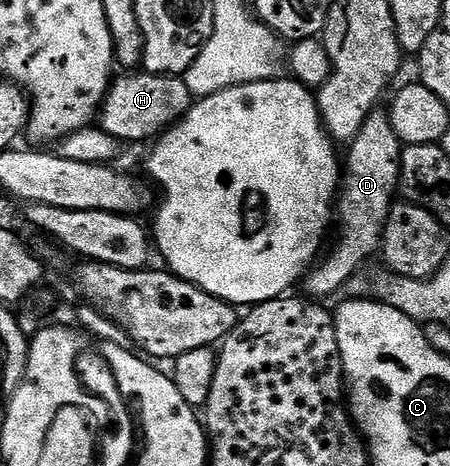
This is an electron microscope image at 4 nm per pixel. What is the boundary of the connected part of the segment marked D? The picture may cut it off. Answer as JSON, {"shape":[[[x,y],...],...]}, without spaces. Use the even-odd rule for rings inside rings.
{"shape":[[[376,110],[372,112],[371,117],[365,122],[365,126],[361,128],[354,140],[350,141],[347,152],[347,160],[345,156],[345,167],[341,172],[341,191],[337,196],[337,228],[339,224],[339,244],[335,244],[331,248],[331,253],[324,255],[310,269],[309,275],[306,277],[307,284],[306,295],[311,298],[323,298],[319,296],[331,296],[334,292],[342,293],[346,289],[350,280],[360,275],[364,271],[363,263],[370,258],[371,255],[380,251],[383,242],[383,231],[387,225],[387,219],[391,213],[393,205],[397,200],[399,192],[399,167],[401,166],[401,158],[403,157],[404,145],[397,138],[397,134],[391,125],[390,115],[384,114],[382,111]]]}

